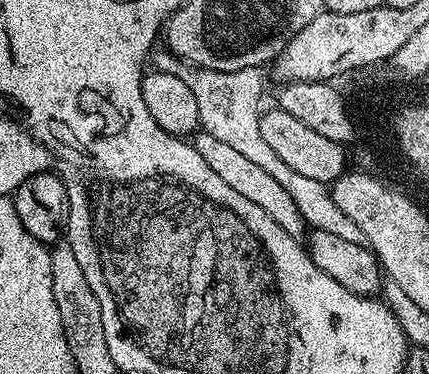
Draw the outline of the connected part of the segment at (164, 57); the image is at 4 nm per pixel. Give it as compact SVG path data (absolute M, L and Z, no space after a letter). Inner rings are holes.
M166 49L156 50L153 55L153 67L157 71L168 71L177 77L181 77L181 81L185 81L185 85L189 85L189 89L193 89L193 97L197 97L197 113L199 114L199 126L204 131L213 133L213 137L218 137L220 141L226 141L232 149L237 149L241 154L253 161L256 165L261 165L261 169L265 169L265 173L270 173L286 190L289 197L293 197L297 207L301 209L303 220L307 222L308 228L324 231L325 233L334 233L336 237L342 237L345 241L357 241L358 243L366 243L367 238L361 229L361 225L357 225L342 209L337 206L337 201L333 201L328 184L321 181L313 181L313 177L304 177L302 173L297 173L297 169L289 169L289 165L285 165L285 161L281 161L277 154L273 153L273 149L269 149L263 137L261 137L261 129L259 128L259 118L261 116L261 108L263 103L263 71L257 67L249 69L237 69L236 71L218 71L217 69L205 69L204 67L192 67L191 64L183 62Z

